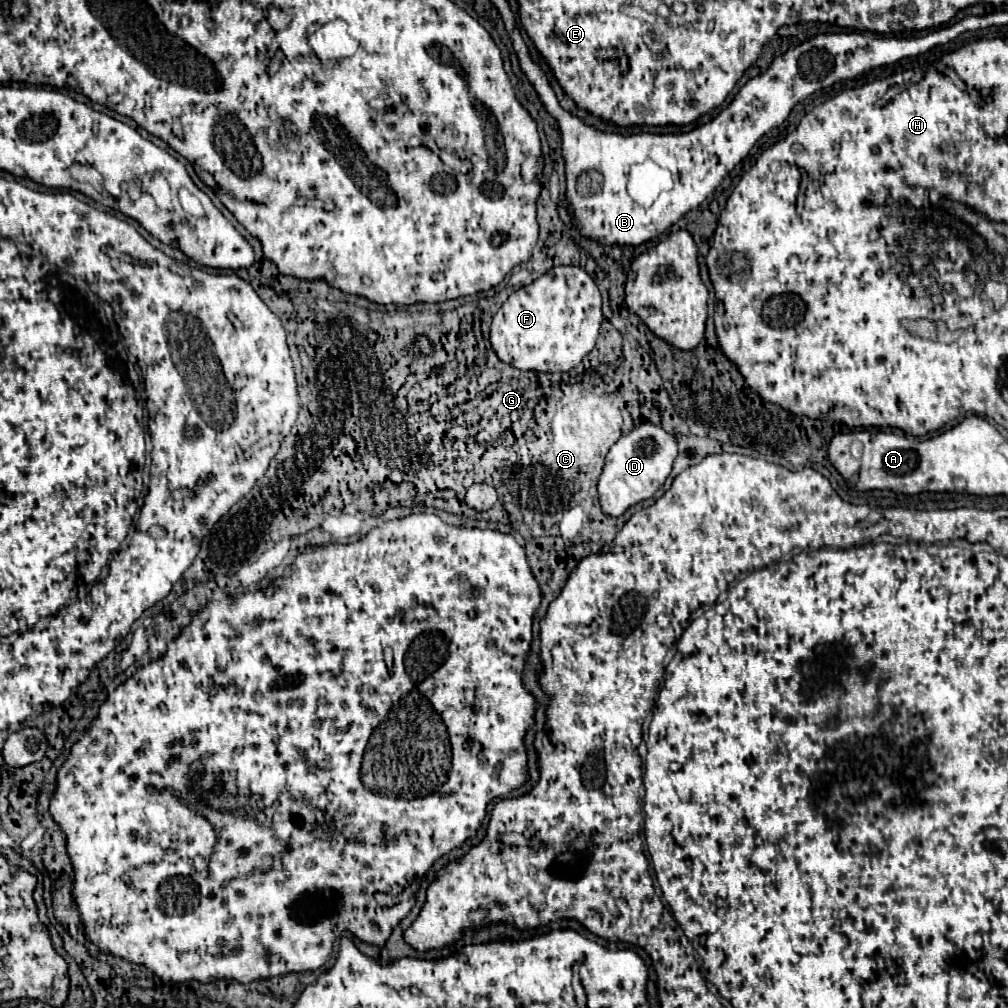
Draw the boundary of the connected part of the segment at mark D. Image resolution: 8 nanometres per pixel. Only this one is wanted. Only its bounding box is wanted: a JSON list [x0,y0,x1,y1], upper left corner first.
[598,422,678,518]

